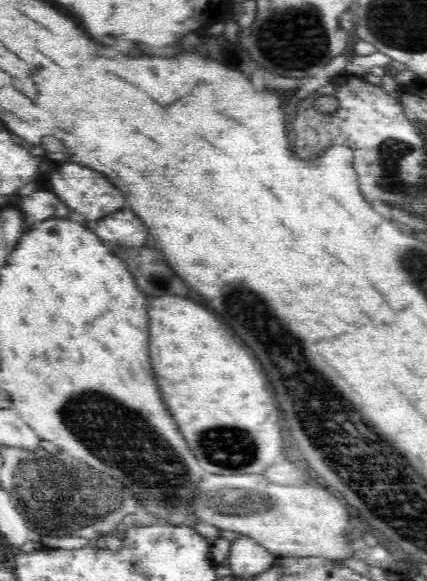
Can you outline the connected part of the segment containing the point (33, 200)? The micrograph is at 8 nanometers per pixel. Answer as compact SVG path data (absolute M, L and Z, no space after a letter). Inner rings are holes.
M34 191L30 193L22 193L26 197L22 197L20 201L20 211L24 213L24 219L30 227L40 225L40 221L46 221L50 217L62 217L68 219L70 217L70 209L50 191Z

